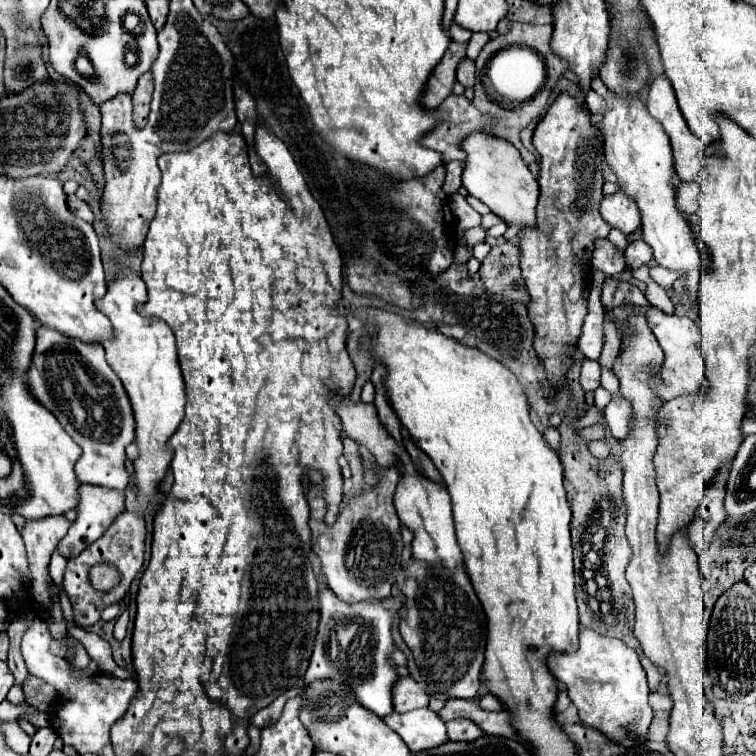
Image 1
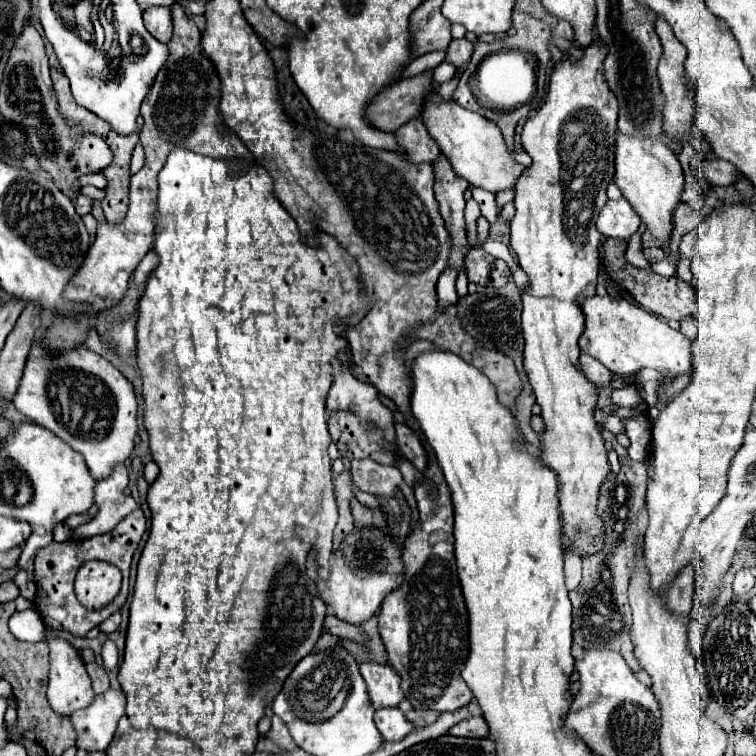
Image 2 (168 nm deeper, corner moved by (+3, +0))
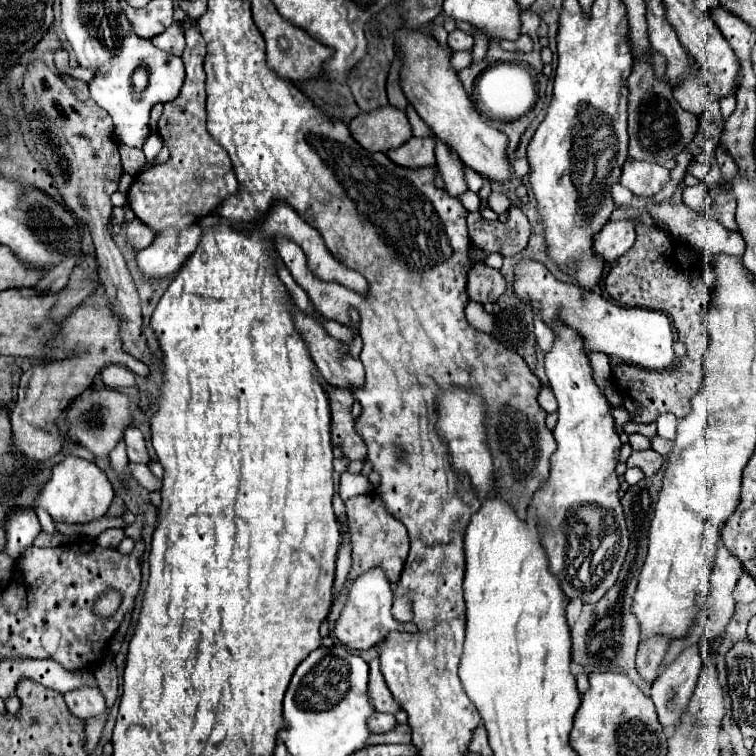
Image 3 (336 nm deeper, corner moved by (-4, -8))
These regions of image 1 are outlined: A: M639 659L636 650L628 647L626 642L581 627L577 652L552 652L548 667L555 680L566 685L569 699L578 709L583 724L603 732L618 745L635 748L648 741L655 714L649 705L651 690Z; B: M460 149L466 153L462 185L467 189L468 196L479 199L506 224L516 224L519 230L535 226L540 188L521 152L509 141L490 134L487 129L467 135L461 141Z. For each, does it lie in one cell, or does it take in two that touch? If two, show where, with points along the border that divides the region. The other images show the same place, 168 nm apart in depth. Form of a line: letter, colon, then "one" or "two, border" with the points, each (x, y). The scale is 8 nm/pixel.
A: one
B: one

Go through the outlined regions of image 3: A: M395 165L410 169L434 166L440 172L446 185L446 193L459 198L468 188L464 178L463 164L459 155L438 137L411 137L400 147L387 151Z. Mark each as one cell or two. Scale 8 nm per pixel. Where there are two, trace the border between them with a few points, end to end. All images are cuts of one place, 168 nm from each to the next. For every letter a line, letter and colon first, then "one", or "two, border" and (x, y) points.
A: two, border (434, 137), (434, 152), (435, 166)

